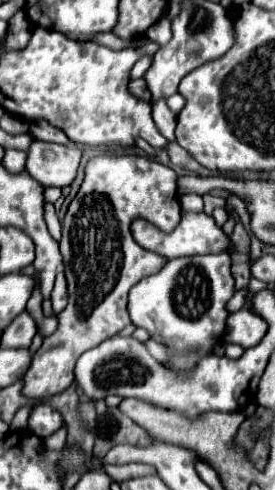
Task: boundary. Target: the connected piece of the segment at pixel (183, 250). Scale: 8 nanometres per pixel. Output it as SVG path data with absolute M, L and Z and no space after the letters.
M183 211L177 229L171 231L171 233L159 231L155 225L149 225L145 219L135 219L131 223L131 235L141 247L145 247L147 251L159 253L159 255L163 255L167 259L219 253L219 251L227 251L227 247L229 247L229 237L221 231L221 227L217 227L213 217L209 217L205 213L187 213L187 211Z

